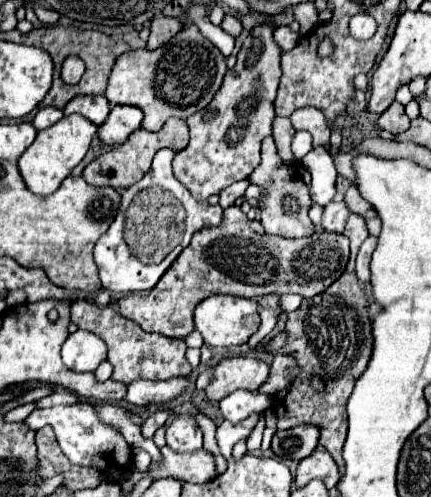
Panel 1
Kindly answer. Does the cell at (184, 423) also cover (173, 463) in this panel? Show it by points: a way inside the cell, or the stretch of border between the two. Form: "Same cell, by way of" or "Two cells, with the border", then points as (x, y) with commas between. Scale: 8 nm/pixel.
Two cells, with the border (166, 445), (168, 445), (172, 450), (174, 450), (174, 452), (177, 453), (194, 453), (196, 452), (196, 450), (200, 450), (200, 448), (203, 448)

